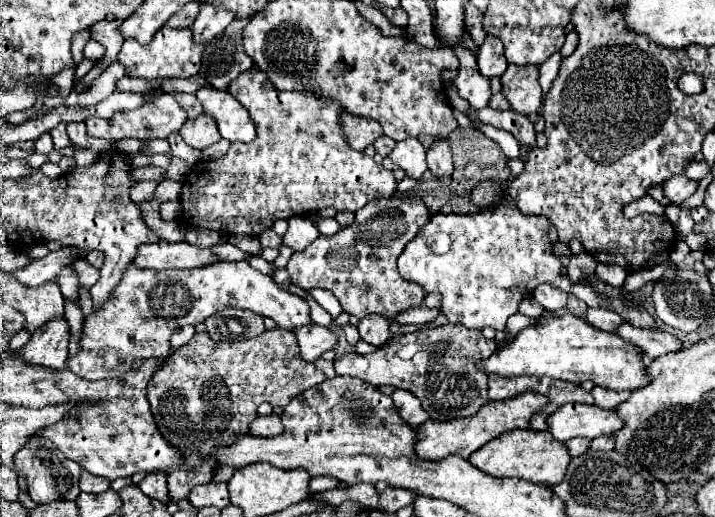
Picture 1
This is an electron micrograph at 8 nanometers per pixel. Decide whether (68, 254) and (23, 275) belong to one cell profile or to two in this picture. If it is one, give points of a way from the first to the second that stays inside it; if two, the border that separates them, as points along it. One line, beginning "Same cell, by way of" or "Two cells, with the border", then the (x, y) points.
Same cell, by way of (42, 270)

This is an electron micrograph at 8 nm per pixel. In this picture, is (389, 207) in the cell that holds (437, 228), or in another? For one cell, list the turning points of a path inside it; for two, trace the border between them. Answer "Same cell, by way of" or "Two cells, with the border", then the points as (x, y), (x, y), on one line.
Two cells, with the border (399, 271), (398, 257), (401, 255), (403, 248), (412, 239), (416, 238), (419, 230), (430, 221), (432, 215)

